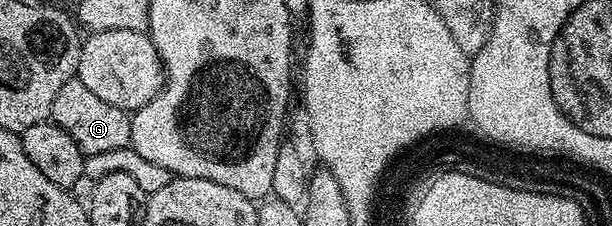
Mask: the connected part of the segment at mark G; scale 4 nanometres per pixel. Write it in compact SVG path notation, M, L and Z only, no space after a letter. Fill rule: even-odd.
M73 77L59 88L55 96L55 104L51 104L51 121L75 140L86 156L99 152L115 152L115 148L123 148L131 143L131 124L133 119L130 111L119 108L115 104L107 104L100 96L95 96L87 84Z

